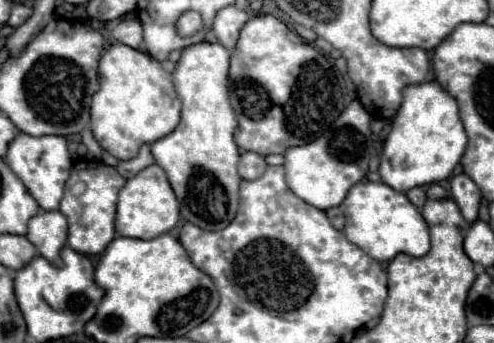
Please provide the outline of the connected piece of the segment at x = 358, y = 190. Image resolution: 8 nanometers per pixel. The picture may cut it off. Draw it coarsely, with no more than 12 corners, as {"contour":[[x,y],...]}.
{"contour":[[358,182],[346,238],[378,262],[424,256],[428,226],[404,192]]}

